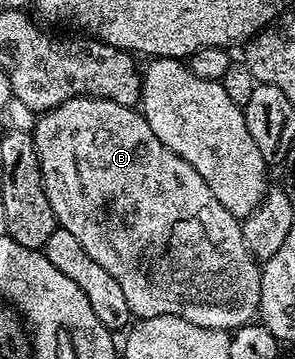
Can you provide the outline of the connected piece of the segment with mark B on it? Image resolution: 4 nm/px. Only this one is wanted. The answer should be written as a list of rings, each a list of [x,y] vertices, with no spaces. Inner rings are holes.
[[[72,97],[59,107],[46,109],[36,120],[37,126],[32,126],[31,129],[33,142],[39,155],[43,187],[47,191],[47,199],[51,203],[51,211],[57,217],[58,226],[71,231],[71,235],[75,235],[75,239],[83,243],[83,251],[87,251],[87,255],[91,255],[91,259],[95,259],[99,267],[104,267],[119,282],[119,287],[127,298],[127,307],[134,318],[175,315],[199,327],[232,331],[240,325],[250,324],[258,316],[261,308],[261,265],[245,245],[241,221],[231,215],[231,211],[227,211],[227,207],[223,207],[219,199],[215,199],[215,191],[207,187],[203,175],[199,175],[199,171],[195,171],[191,163],[175,155],[167,146],[159,143],[159,139],[155,139],[155,131],[151,131],[144,116],[136,108],[102,97]]]

